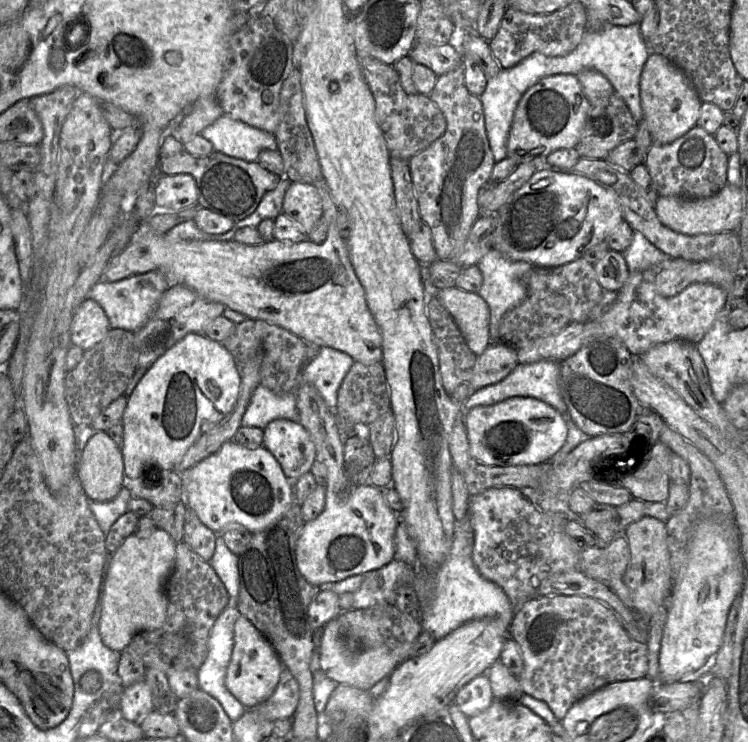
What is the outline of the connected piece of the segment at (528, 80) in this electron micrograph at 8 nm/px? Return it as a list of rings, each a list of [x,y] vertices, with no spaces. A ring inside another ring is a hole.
[[[605,25],[600,31],[585,30],[580,44],[568,55],[562,57],[547,57],[540,53],[533,53],[517,65],[509,69],[501,69],[493,78],[488,80],[485,91],[479,96],[485,118],[485,129],[495,163],[504,160],[507,155],[508,134],[513,122],[516,107],[524,93],[540,79],[556,74],[577,75],[584,69],[593,69],[603,74],[613,86],[615,92],[624,100],[634,120],[639,124],[643,119],[640,103],[640,77],[642,69],[649,57],[650,51],[642,39],[638,25],[613,26]]]

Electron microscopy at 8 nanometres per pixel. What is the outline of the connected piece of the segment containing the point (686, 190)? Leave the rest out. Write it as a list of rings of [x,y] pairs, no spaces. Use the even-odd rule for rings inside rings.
[[[697,124],[672,143],[653,143],[644,163],[660,196],[699,199],[717,194],[728,184],[728,161],[729,156],[720,149],[714,135]]]

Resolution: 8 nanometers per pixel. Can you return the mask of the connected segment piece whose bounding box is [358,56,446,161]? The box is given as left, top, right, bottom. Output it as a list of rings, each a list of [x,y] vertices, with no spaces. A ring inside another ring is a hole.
[[[359,56],[364,80],[375,100],[375,118],[383,133],[391,158],[409,161],[428,148],[446,130],[446,121],[429,95],[407,94],[393,65],[385,64],[370,56]]]

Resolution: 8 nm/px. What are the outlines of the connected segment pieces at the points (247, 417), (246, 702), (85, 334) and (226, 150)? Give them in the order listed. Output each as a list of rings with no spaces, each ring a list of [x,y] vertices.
[[[259,386],[251,396],[250,403],[243,415],[241,426],[264,429],[271,421],[288,419],[298,422],[296,391],[275,394]]]
[[[242,614],[234,625],[234,644],[226,670],[225,686],[246,709],[253,708],[274,692],[283,664],[268,639]]]
[[[86,298],[73,313],[71,345],[84,351],[101,342],[111,329],[103,308],[93,299]]]
[[[226,114],[204,128],[200,135],[211,142],[215,151],[247,162],[257,161],[259,153],[264,149],[278,150],[274,134],[250,126],[240,120],[232,119]]]

